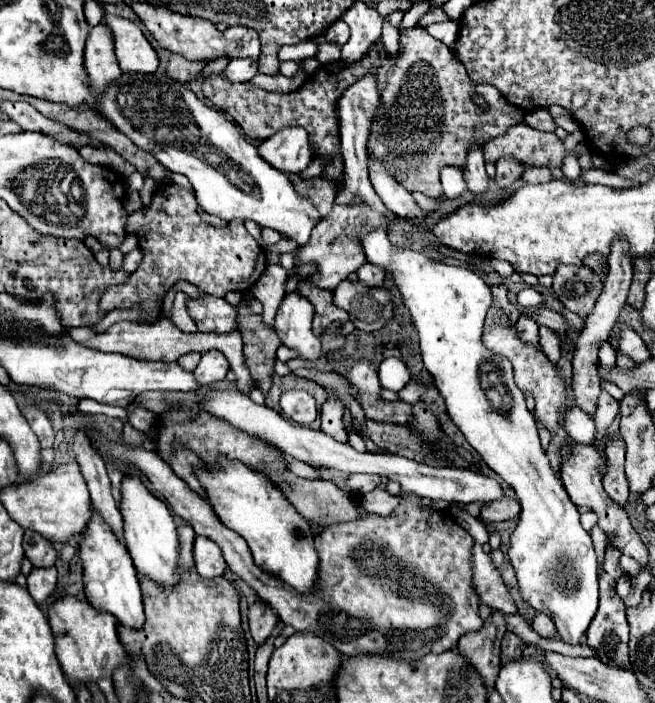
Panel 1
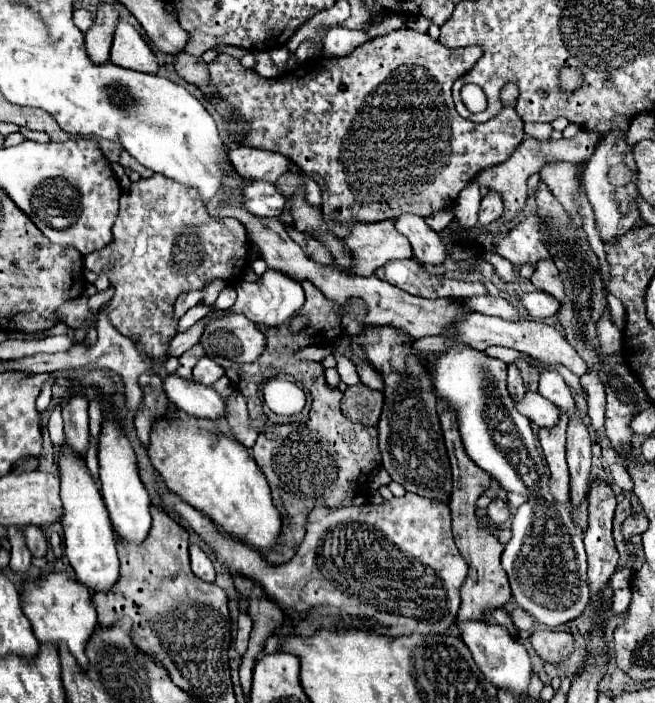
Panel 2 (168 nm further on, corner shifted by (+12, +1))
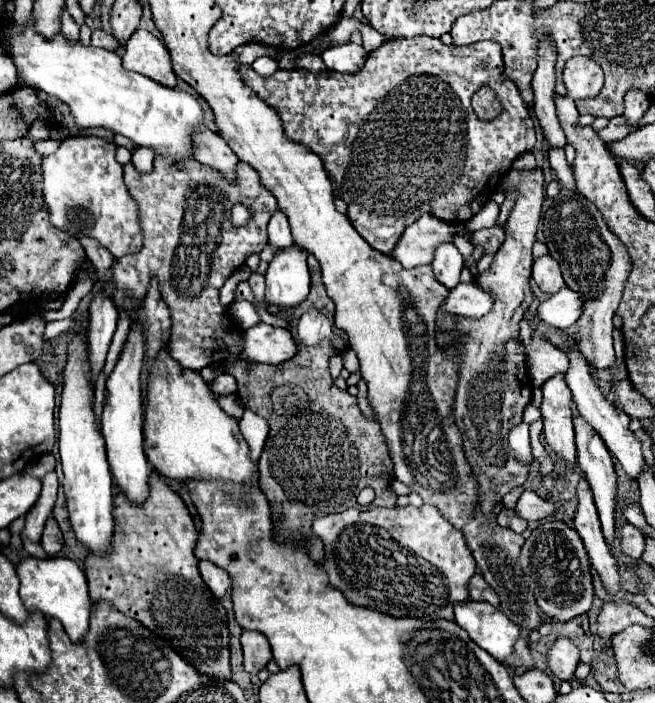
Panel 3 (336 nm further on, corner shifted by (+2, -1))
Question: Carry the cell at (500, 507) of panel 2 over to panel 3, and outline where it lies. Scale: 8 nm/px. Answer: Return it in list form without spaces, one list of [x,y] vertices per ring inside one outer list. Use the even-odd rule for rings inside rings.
[[[524,492],[524,494],[520,496],[520,500],[516,502],[516,506],[514,506],[516,516],[520,516],[520,518],[526,520],[526,522],[544,520],[544,518],[550,516],[552,510],[554,510],[554,504],[542,500],[542,498],[540,498],[538,494],[534,494],[534,492]]]

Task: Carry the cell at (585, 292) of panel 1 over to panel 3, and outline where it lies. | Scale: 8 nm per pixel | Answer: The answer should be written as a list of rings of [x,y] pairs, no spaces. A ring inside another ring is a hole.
[[[550,254],[534,260],[532,278],[534,278],[536,286],[538,286],[542,292],[548,292],[548,294],[554,294],[554,292],[558,292],[560,288],[566,286],[564,280],[562,280],[560,268],[558,268],[558,262],[556,262]]]

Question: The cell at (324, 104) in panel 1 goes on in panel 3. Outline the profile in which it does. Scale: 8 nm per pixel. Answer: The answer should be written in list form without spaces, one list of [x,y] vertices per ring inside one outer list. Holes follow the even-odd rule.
[[[416,36],[416,38],[398,38],[398,40],[386,40],[380,48],[376,48],[374,52],[368,54],[366,64],[360,72],[354,74],[340,74],[334,70],[324,70],[318,74],[306,72],[306,70],[276,70],[272,76],[260,76],[252,70],[252,66],[240,66],[240,78],[246,86],[250,86],[260,100],[264,100],[268,106],[274,106],[274,110],[278,112],[280,120],[282,120],[282,128],[284,134],[292,140],[298,142],[302,146],[306,146],[310,152],[316,152],[322,162],[324,162],[324,170],[328,174],[328,178],[332,180],[332,188],[334,188],[334,196],[342,198],[348,204],[348,212],[346,216],[350,218],[352,226],[356,228],[356,232],[378,252],[390,254],[390,250],[396,246],[396,242],[400,240],[402,232],[406,226],[410,226],[412,222],[416,222],[422,214],[432,214],[436,218],[442,218],[446,222],[468,222],[496,192],[498,182],[502,180],[502,176],[512,168],[512,162],[524,154],[530,152],[534,148],[536,136],[534,136],[534,122],[530,118],[530,112],[526,110],[526,104],[522,100],[522,96],[512,96],[512,100],[508,100],[510,92],[508,92],[508,84],[502,78],[502,52],[500,52],[500,44],[490,42],[490,40],[482,40],[478,44],[470,44],[470,46],[446,46],[440,38],[428,38],[428,36]],[[488,84],[490,88],[494,88],[498,92],[498,98],[502,100],[502,114],[494,120],[494,122],[480,122],[470,106],[470,96],[482,86]]]

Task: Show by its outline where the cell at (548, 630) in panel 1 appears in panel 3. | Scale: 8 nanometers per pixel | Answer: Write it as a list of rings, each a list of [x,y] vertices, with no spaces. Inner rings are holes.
[[[560,636],[552,642],[546,654],[548,666],[560,680],[572,680],[574,670],[580,664],[580,648],[566,636]]]

